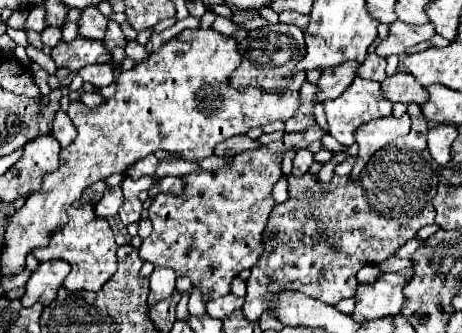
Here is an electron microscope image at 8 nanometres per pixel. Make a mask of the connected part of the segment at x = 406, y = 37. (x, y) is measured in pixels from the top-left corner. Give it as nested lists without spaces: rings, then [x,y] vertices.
[[[395,21],[389,27],[389,35],[377,45],[377,55],[389,57],[389,55],[401,55],[407,47],[413,47],[417,43],[429,41],[435,35],[435,27],[431,23],[413,27],[403,21]]]

